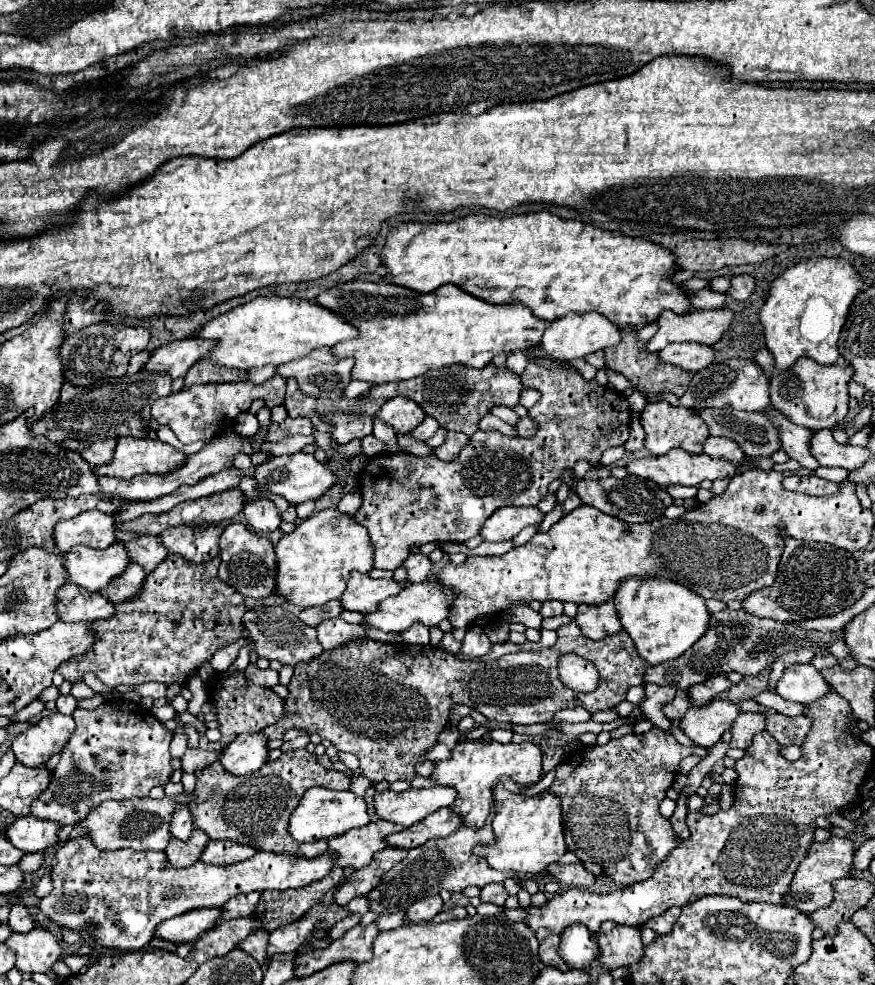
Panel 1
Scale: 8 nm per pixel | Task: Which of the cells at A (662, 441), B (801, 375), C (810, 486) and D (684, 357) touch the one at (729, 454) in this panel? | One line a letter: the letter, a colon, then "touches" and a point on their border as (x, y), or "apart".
A: touches (704, 442)
B: apart
C: apart
D: apart

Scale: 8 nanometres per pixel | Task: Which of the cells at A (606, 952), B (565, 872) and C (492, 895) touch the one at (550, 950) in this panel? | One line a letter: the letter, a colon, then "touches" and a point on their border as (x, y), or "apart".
A: apart
B: apart
C: apart

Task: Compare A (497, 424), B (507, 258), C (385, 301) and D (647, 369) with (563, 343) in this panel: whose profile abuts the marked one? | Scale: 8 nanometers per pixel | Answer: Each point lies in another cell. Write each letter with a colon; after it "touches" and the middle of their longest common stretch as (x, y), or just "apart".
A: apart
B: touches (586, 312)
C: touches (542, 333)
D: touches (618, 342)

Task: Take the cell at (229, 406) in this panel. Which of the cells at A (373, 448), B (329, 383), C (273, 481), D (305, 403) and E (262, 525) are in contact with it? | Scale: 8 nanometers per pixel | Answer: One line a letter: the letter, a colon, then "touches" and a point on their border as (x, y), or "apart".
A: apart
B: touches (281, 375)
C: apart
D: touches (285, 391)
E: apart

